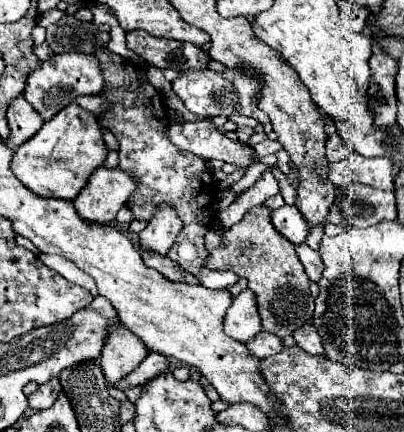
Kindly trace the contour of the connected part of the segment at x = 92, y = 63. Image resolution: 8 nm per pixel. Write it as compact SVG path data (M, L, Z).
M59 53L51 59L43 61L41 69L35 69L31 77L27 79L27 87L23 91L23 97L39 111L39 115L47 121L55 113L59 113L65 105L73 103L79 95L97 95L105 89L105 81L99 69L99 61L95 55L85 53Z

